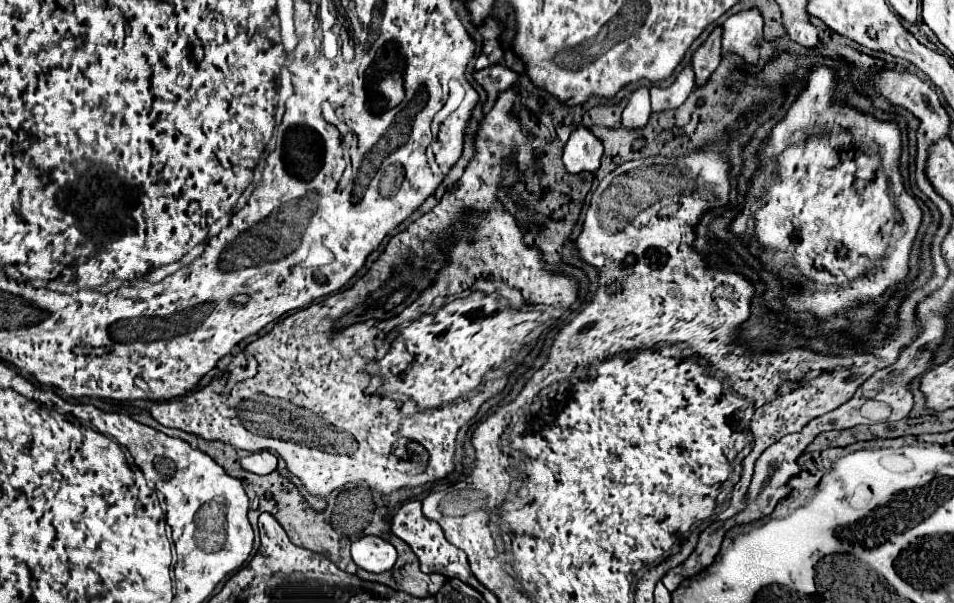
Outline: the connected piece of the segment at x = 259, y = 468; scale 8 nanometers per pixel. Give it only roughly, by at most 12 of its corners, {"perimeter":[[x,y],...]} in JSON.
{"perimeter":[[270,451],[246,455],[242,469],[268,475],[276,469]]}

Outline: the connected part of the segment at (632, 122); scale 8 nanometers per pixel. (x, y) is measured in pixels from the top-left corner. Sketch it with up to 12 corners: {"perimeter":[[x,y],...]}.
{"perimeter":[[640,87],[622,113],[624,129],[642,129],[650,117],[650,95]]}

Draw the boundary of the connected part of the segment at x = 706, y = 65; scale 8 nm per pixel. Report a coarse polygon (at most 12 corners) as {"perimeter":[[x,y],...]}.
{"perimeter":[[716,27],[694,53],[696,87],[706,85],[720,65],[720,35]]}

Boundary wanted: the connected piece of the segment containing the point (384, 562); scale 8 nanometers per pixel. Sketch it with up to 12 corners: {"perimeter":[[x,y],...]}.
{"perimeter":[[382,537],[352,543],[352,561],[370,573],[396,563],[396,549]]}

